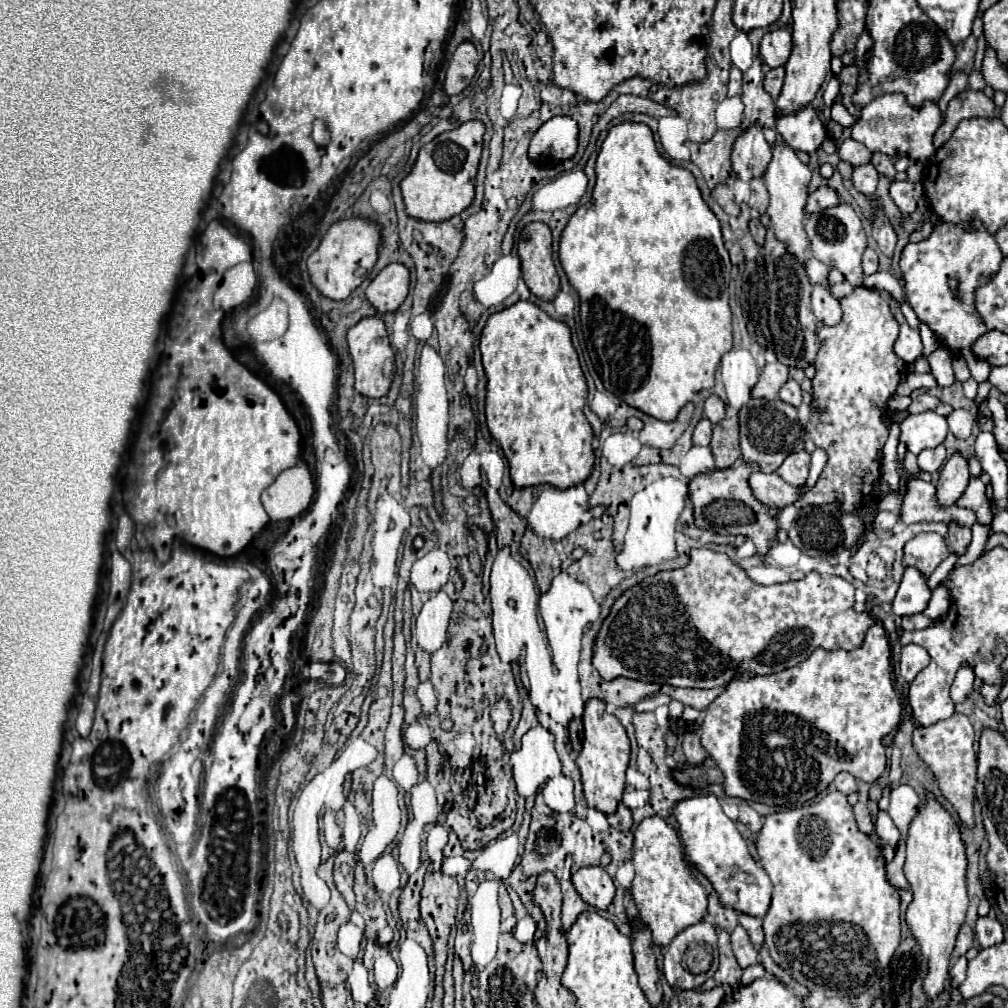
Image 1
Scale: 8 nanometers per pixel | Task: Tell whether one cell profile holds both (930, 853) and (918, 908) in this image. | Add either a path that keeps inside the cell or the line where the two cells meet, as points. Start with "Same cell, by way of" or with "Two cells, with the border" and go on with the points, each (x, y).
Same cell, by way of (924, 880)

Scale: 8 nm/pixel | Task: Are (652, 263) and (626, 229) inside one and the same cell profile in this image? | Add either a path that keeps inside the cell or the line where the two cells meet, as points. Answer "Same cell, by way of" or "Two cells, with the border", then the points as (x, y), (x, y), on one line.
Same cell, by way of (636, 246)

